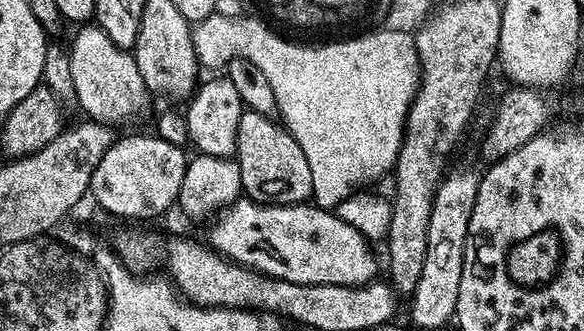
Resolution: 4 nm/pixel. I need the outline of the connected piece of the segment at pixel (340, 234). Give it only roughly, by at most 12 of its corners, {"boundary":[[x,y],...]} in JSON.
{"boundary":[[239,198],[209,247],[277,280],[360,286],[371,241],[334,210]]}

